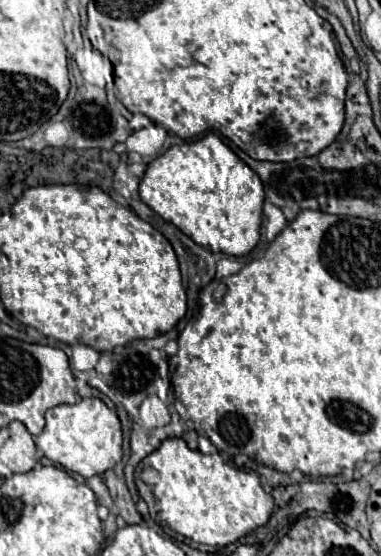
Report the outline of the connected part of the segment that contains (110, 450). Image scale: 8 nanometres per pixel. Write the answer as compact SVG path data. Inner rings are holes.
M97 397L81 399L75 405L59 405L49 409L45 413L43 433L35 437L35 445L53 463L63 465L67 471L83 477L103 475L123 457L119 417Z

